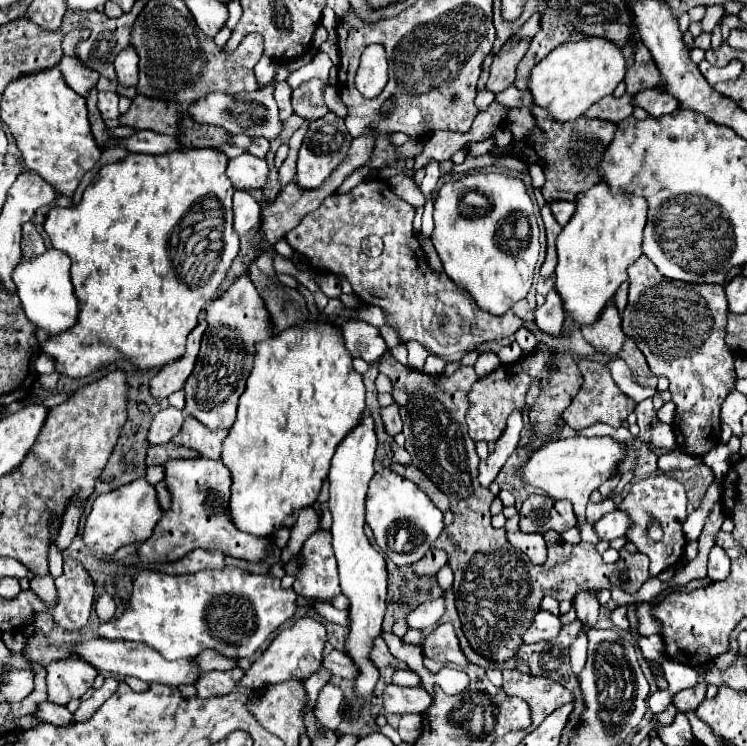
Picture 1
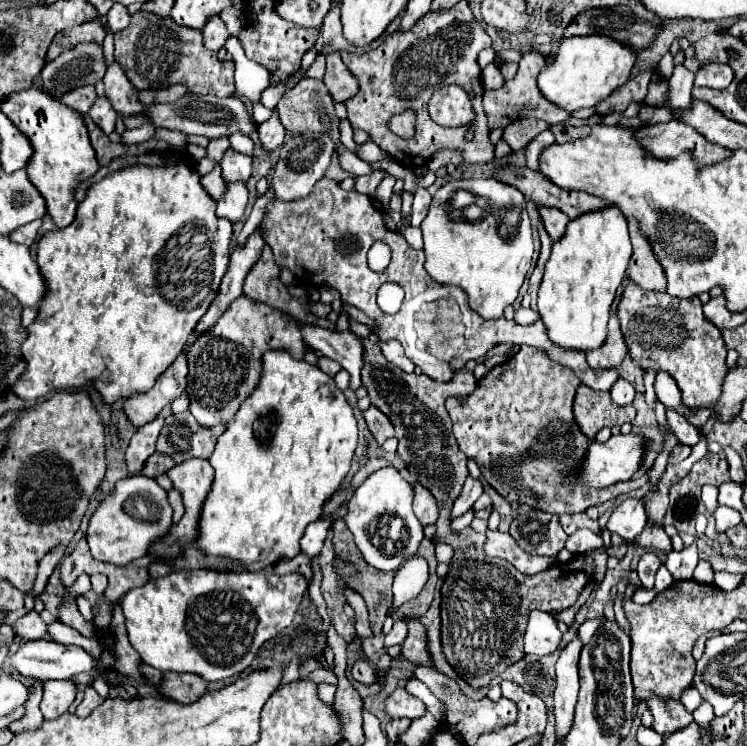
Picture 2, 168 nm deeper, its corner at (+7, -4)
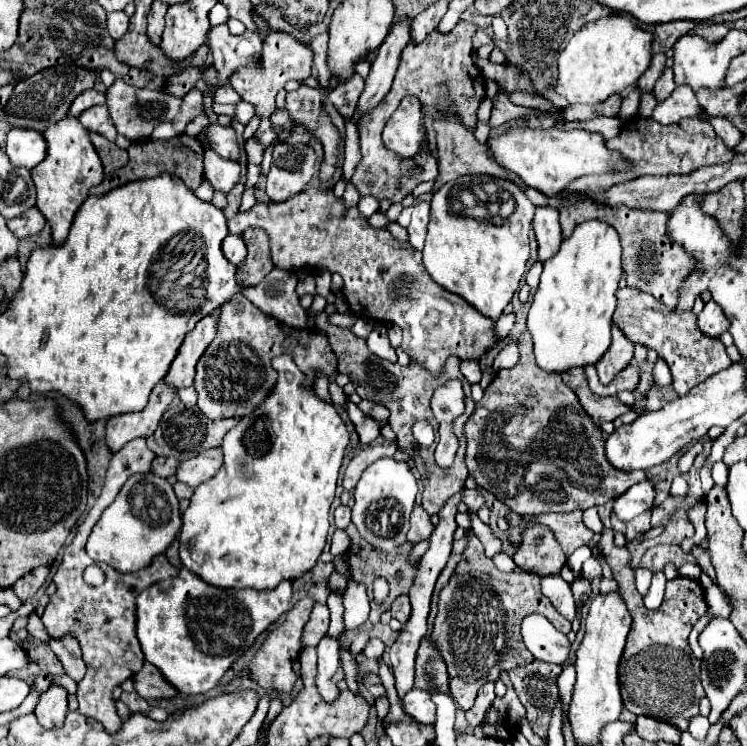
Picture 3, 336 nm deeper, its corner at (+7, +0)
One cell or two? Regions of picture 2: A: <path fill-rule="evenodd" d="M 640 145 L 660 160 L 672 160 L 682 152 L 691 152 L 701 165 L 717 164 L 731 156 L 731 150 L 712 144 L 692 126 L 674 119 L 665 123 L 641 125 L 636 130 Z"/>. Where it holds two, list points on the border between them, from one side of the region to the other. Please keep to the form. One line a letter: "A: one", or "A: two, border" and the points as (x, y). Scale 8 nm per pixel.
A: one

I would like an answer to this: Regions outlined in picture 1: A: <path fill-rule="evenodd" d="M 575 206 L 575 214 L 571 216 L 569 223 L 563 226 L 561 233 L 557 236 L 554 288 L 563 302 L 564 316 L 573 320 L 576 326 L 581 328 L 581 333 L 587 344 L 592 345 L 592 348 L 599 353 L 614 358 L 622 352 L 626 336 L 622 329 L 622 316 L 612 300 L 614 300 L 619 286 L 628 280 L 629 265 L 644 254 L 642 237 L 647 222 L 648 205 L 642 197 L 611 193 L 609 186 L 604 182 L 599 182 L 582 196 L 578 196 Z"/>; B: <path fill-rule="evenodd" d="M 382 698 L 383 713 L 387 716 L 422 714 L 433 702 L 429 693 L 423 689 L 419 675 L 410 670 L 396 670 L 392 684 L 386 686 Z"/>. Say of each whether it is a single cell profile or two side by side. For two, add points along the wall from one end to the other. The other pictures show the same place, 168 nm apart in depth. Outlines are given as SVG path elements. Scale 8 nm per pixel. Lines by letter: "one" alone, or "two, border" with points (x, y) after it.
A: two, border (611, 302), (604, 308), (595, 323), (581, 328)
B: two, border (392, 684), (407, 686), (421, 686)

